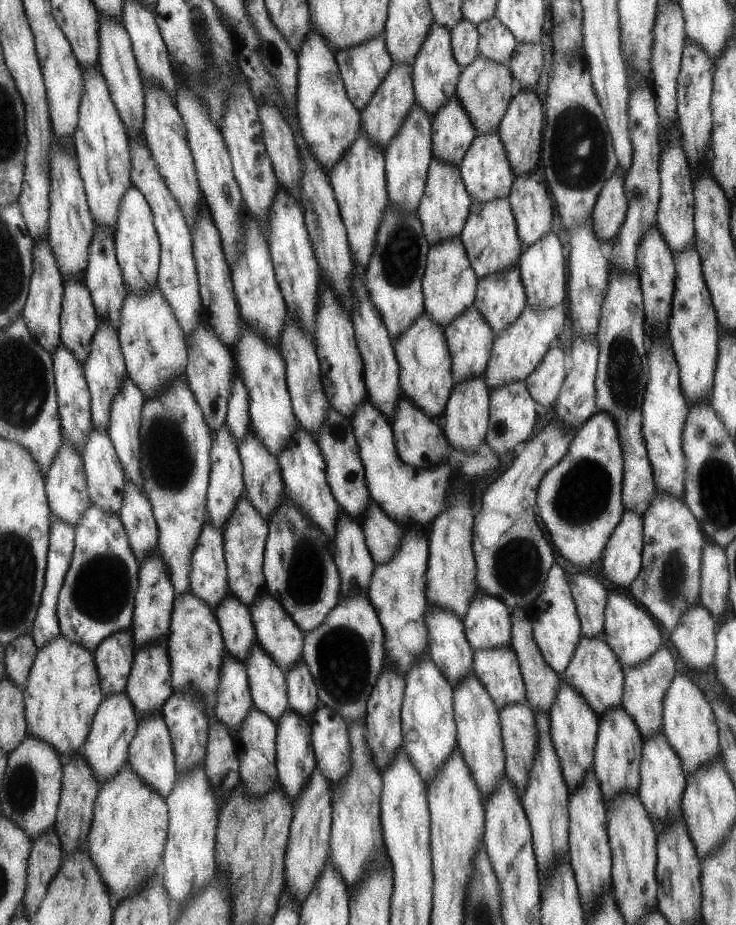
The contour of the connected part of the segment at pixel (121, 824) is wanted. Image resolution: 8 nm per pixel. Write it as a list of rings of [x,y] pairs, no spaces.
[[[123,764],[109,782],[98,785],[97,796],[93,801],[93,816],[86,838],[87,854],[97,866],[97,872],[107,886],[113,903],[135,896],[141,888],[135,872],[145,870],[147,878],[155,876],[155,868],[167,840],[168,814],[165,800],[151,790],[141,778]]]

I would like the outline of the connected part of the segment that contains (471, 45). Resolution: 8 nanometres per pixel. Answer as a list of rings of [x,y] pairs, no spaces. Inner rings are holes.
[[[462,18],[451,28],[450,35],[453,58],[461,68],[465,68],[479,54],[476,24]]]

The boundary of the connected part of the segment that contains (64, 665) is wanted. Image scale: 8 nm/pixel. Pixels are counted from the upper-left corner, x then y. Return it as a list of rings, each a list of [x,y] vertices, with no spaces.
[[[59,633],[51,642],[36,649],[35,660],[25,678],[24,688],[29,736],[35,736],[55,748],[62,759],[81,752],[89,726],[103,697],[93,654]]]

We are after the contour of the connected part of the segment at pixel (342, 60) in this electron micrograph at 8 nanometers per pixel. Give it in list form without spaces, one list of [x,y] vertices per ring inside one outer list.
[[[378,34],[375,38],[357,44],[355,48],[343,48],[334,52],[334,57],[339,69],[341,80],[343,81],[345,92],[349,102],[358,110],[363,110],[373,92],[379,88],[381,80],[387,76],[391,68],[391,57],[385,46],[384,34]]]

